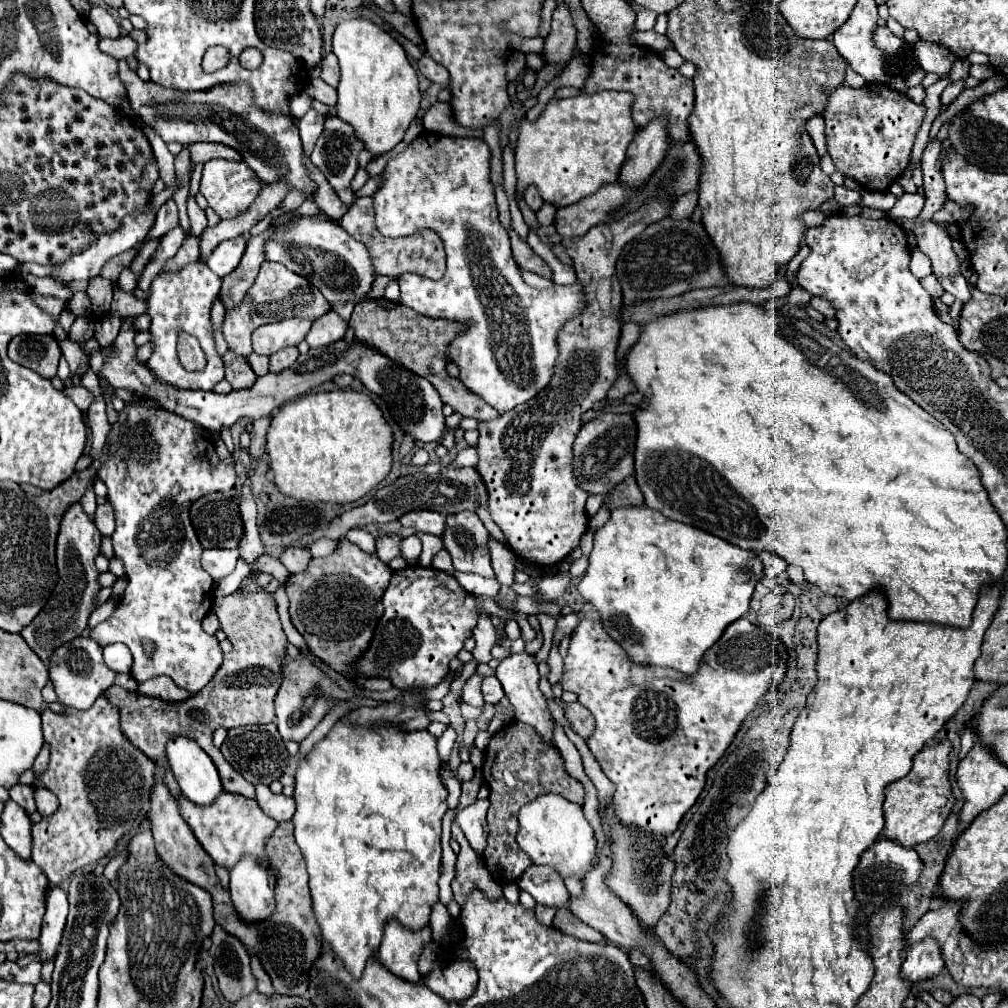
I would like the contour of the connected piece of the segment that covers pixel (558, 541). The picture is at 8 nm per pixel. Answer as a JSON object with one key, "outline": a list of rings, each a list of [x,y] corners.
{"outline":[[[649,201],[645,207],[639,211],[625,215],[617,223],[601,223],[589,229],[587,235],[579,239],[563,239],[563,247],[567,255],[573,259],[577,279],[585,287],[587,295],[587,309],[577,315],[573,321],[569,321],[557,337],[559,343],[559,361],[555,369],[555,377],[551,379],[549,387],[541,391],[535,399],[503,413],[499,419],[479,423],[479,463],[477,469],[487,483],[489,491],[489,513],[493,521],[501,527],[505,533],[511,549],[515,551],[517,557],[527,559],[535,565],[555,565],[569,557],[569,553],[579,545],[581,535],[587,529],[589,517],[585,511],[585,501],[587,501],[587,491],[579,487],[579,479],[575,479],[573,467],[571,467],[571,451],[573,451],[573,441],[575,435],[581,429],[581,415],[593,407],[595,401],[601,401],[607,397],[607,391],[619,377],[617,373],[617,361],[615,361],[615,351],[619,345],[619,335],[621,335],[621,285],[615,275],[615,261],[621,253],[621,249],[635,237],[639,237],[645,227],[651,223],[665,219],[669,215],[671,203],[667,201]]]}

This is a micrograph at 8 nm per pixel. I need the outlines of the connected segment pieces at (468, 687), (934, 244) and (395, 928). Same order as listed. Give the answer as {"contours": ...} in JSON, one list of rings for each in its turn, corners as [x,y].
{"contours":[[[[473,675],[465,685],[463,685],[463,701],[473,705],[473,707],[483,707],[483,695],[481,695],[481,681],[483,677],[481,675]]],[[[897,219],[905,231],[915,231],[917,247],[931,259],[933,275],[939,279],[959,275],[959,261],[951,249],[951,237],[933,221],[923,227],[915,227],[913,219]]],[[[387,923],[377,961],[383,967],[387,967],[387,971],[391,971],[393,975],[409,983],[419,983],[421,973],[417,969],[417,959],[419,959],[423,945],[429,941],[431,941],[429,927],[411,933],[399,923]]]]}

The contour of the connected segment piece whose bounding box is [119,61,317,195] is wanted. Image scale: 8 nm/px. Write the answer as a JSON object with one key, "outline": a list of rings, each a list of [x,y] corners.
{"outline":[[[119,61],[119,77],[127,87],[127,95],[133,111],[149,123],[165,143],[179,141],[183,145],[209,141],[223,143],[241,153],[243,161],[261,177],[265,183],[285,179],[293,189],[315,193],[317,185],[307,177],[301,161],[301,139],[299,129],[291,117],[267,115],[253,105],[251,87],[247,83],[217,85],[209,91],[175,91],[165,89],[153,81],[141,81],[125,61]]]}

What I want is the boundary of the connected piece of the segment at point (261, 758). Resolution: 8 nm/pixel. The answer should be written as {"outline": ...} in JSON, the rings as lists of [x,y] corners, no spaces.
{"outline":[[[275,723],[247,725],[247,727],[231,729],[221,747],[221,753],[233,765],[233,769],[239,771],[253,785],[259,785],[259,783],[269,785],[271,781],[279,779],[287,771],[287,761],[289,761],[285,741],[281,739]]]}

